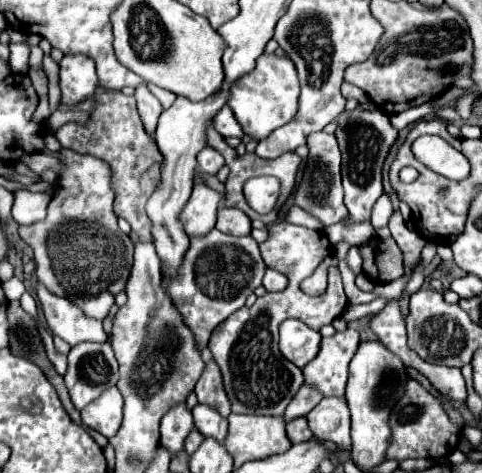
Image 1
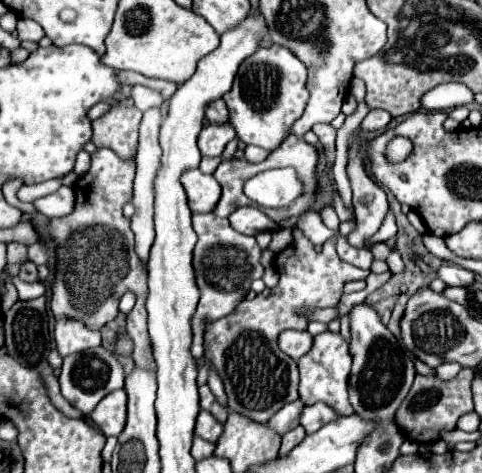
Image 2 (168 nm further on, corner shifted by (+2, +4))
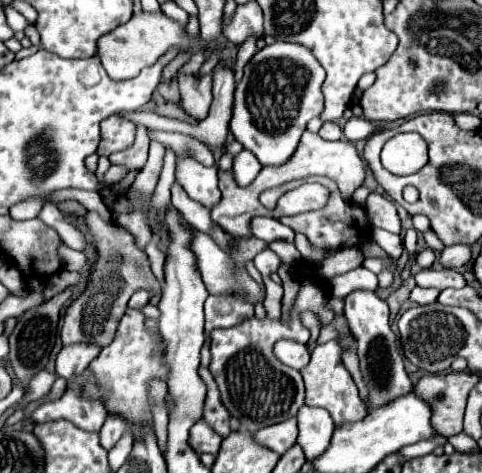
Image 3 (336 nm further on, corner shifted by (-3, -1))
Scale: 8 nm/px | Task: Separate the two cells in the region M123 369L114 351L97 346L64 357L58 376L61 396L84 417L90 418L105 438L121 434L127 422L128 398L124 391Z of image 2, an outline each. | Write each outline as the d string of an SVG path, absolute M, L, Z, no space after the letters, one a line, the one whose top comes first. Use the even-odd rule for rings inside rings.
M102 346L64 357L61 374L58 376L61 396L74 409L78 409L78 412L84 414L84 417L90 418L91 412L97 408L103 397L112 391L124 388L125 374L123 369L114 351L104 349Z
M124 388L117 389L99 401L90 414L90 420L100 429L105 438L118 436L127 422L127 393Z

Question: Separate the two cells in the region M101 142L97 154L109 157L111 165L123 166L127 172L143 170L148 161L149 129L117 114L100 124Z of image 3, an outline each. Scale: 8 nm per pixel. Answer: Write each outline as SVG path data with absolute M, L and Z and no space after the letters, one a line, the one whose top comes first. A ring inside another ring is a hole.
M117 114L106 118L100 124L101 142L97 154L111 157L114 152L130 148L135 142L137 125Z
M137 125L134 144L130 148L126 148L126 150L114 152L109 157L111 165L123 166L127 172L143 170L148 161L150 142L149 129L146 129L145 126Z

